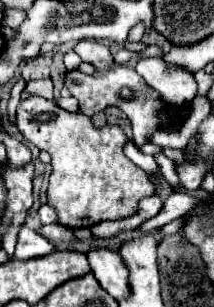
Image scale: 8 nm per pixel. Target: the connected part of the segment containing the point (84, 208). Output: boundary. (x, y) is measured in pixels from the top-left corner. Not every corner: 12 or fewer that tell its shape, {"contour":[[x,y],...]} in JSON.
{"contour":[[37,97],[17,127],[51,155],[47,205],[69,229],[155,195],[119,125]]}

